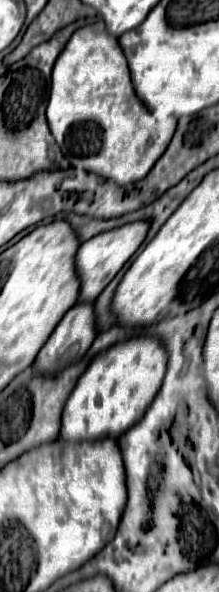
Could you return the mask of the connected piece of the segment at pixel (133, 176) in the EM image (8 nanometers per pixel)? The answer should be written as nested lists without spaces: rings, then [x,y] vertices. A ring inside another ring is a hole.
[[[104,22],[82,26],[78,34],[72,34],[66,48],[58,56],[52,72],[52,90],[46,116],[58,146],[62,148],[64,156],[70,160],[72,166],[96,172],[108,180],[114,180],[116,184],[130,184],[144,178],[154,166],[154,162],[168,148],[174,130],[174,128],[156,128],[152,112],[136,96],[128,62],[120,48],[120,42],[116,36],[108,34]]]

